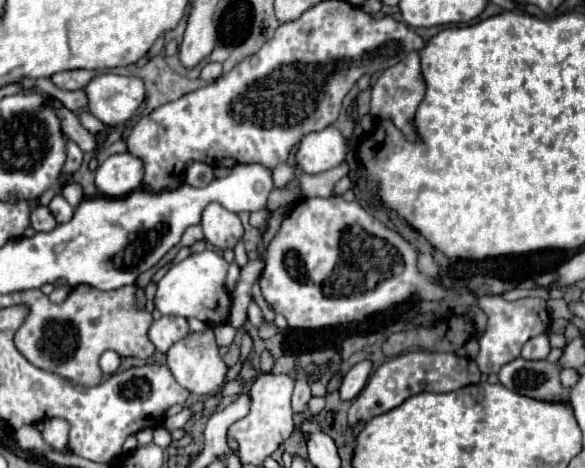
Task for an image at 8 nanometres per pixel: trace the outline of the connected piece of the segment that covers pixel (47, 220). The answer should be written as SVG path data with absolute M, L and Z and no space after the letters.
M36 207L30 215L30 221L32 221L34 231L52 231L58 225L46 207Z

